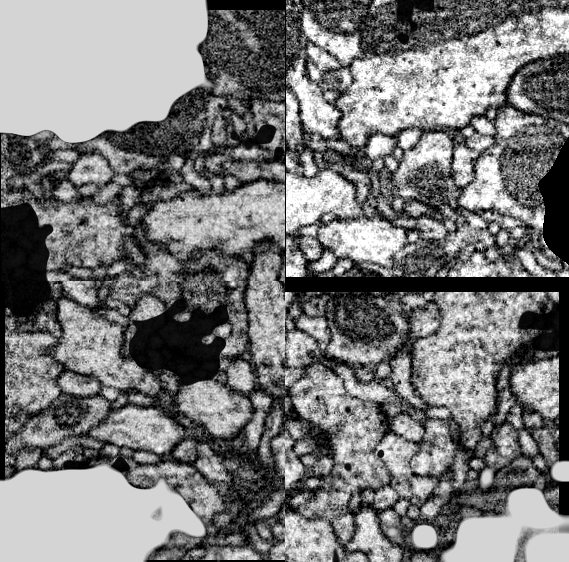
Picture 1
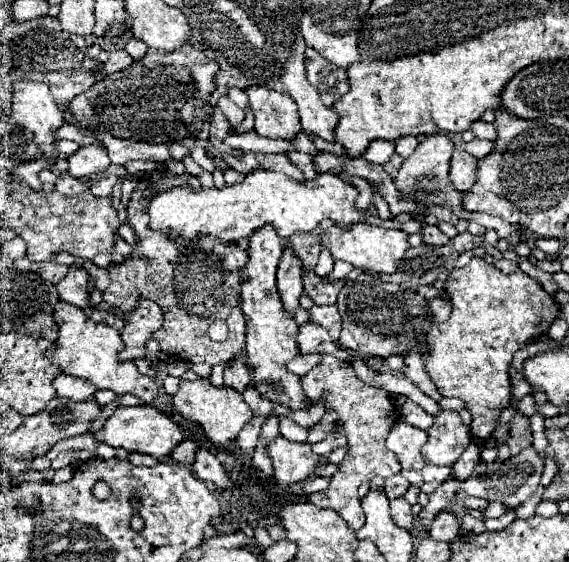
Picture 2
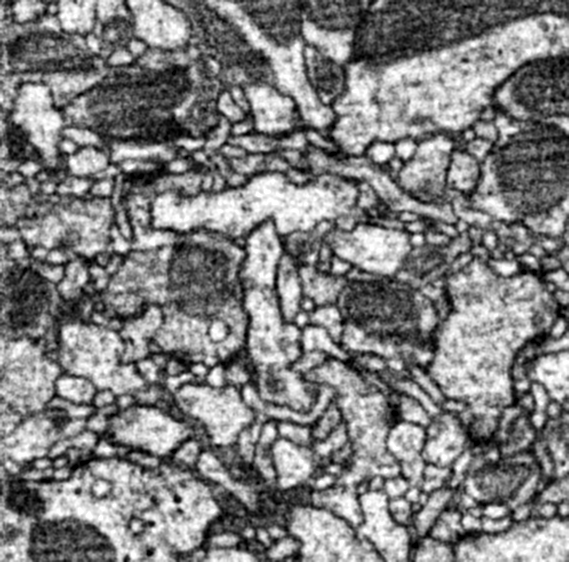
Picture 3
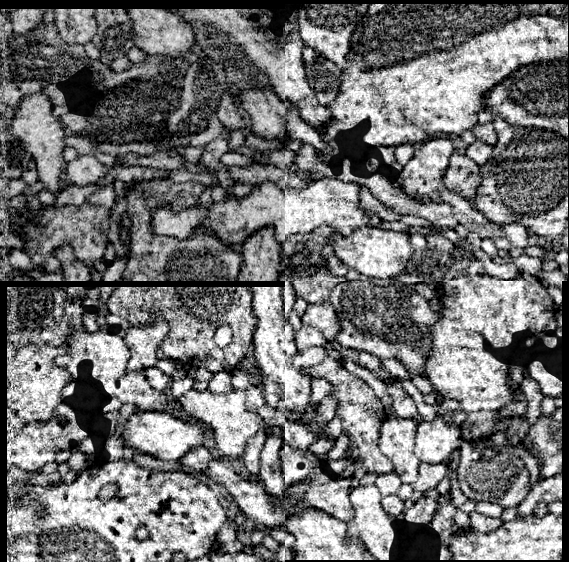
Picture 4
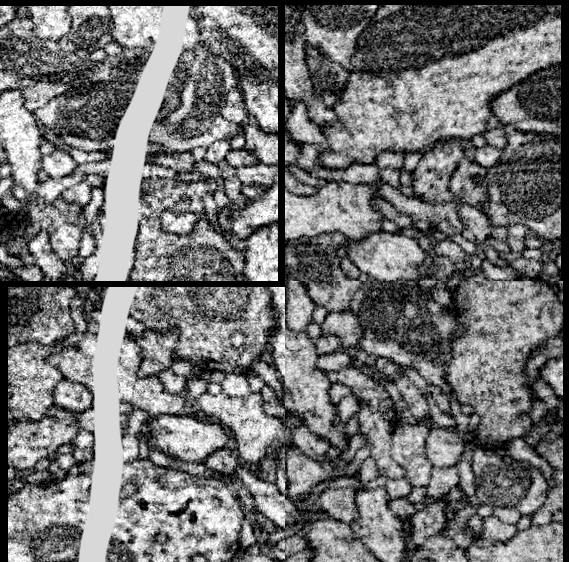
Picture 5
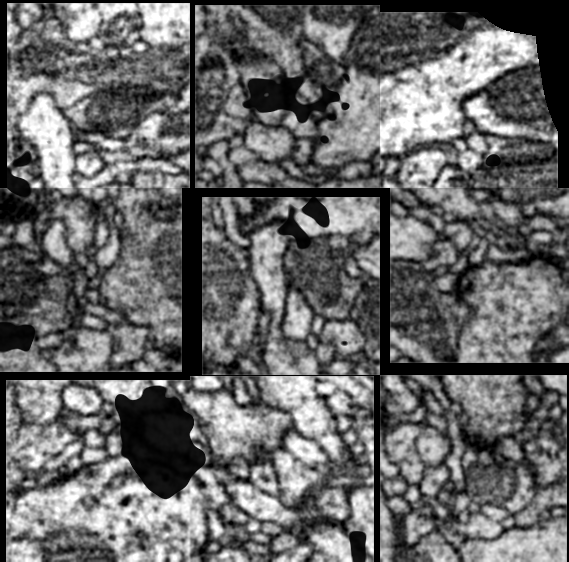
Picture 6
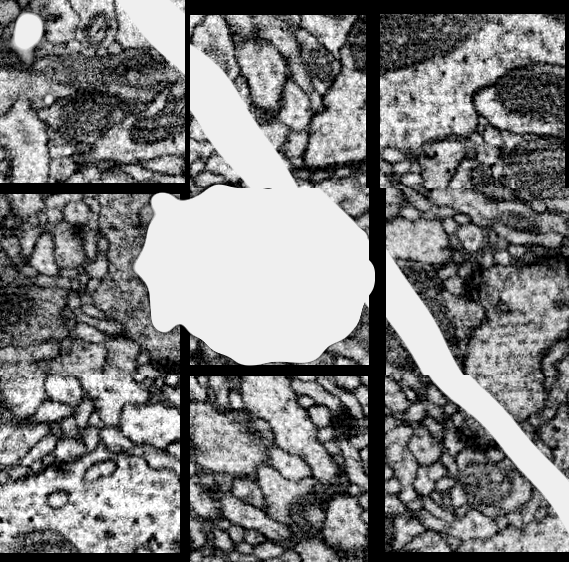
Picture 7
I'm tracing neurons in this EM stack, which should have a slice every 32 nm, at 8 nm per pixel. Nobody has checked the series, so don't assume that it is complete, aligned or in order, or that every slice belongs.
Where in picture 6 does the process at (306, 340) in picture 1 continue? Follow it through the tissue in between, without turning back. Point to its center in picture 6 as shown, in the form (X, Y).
(325, 353)

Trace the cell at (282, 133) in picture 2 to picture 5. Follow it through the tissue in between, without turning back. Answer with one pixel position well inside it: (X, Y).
(263, 99)

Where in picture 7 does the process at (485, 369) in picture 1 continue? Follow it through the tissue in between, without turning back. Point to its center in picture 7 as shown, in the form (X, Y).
(528, 310)

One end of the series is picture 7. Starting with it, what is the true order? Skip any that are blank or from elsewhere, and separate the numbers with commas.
7, 6, 5, 4, 3, 2, 1

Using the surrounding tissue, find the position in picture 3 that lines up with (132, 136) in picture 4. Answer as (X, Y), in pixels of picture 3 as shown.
(132, 127)

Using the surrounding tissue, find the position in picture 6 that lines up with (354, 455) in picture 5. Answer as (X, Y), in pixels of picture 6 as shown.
(346, 454)

